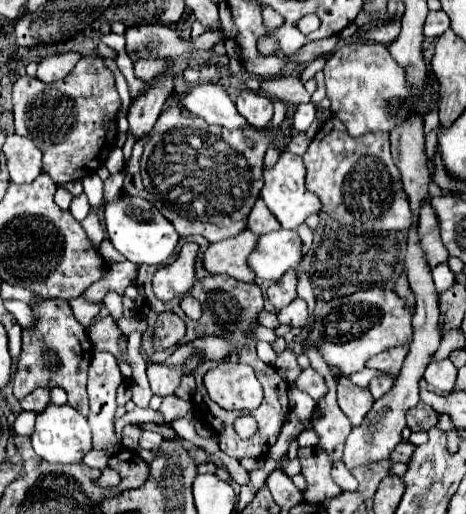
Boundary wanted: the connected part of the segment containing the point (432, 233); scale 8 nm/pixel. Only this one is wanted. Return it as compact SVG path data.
M426 200L426 206L422 206L422 222L418 226L418 236L420 236L420 242L422 242L422 250L426 252L432 268L436 264L448 260L446 248L442 246L442 240L440 240L440 234L438 234L438 222L434 218L434 212L430 210L430 200Z

